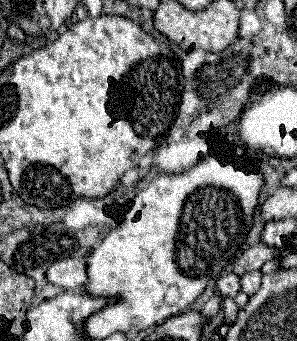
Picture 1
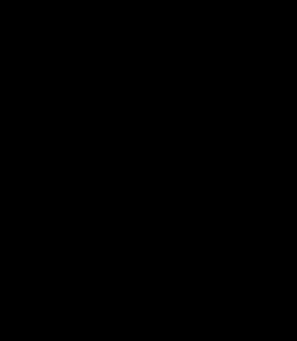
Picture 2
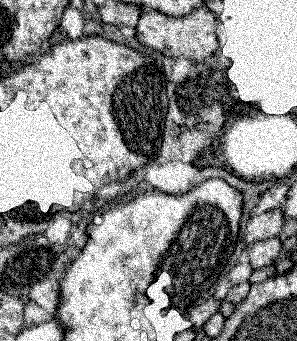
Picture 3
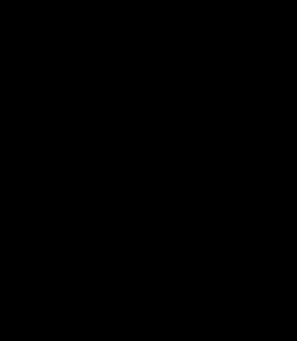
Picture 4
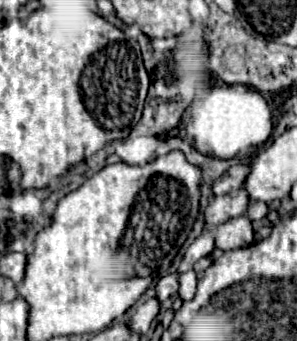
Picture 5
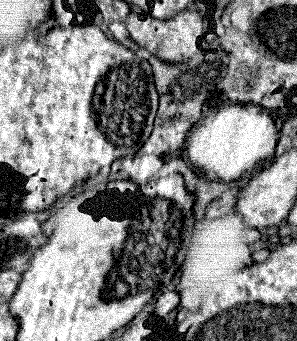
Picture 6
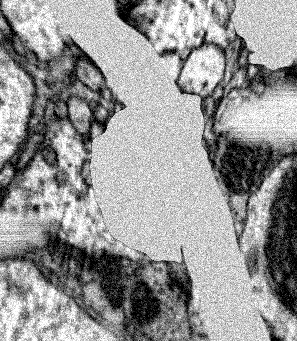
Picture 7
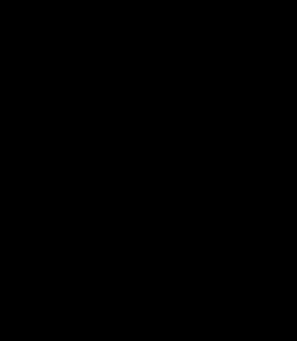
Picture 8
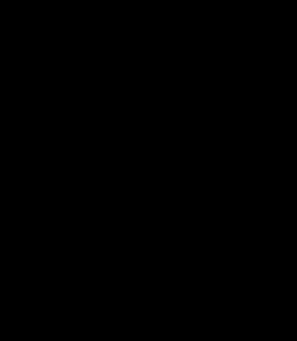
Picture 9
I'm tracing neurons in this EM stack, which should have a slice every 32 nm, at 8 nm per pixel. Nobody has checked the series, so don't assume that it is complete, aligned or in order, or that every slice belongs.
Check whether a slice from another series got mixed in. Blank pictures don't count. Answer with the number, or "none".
7

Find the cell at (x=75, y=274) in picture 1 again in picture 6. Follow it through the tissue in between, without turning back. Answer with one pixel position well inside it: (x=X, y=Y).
(x=6, y=282)

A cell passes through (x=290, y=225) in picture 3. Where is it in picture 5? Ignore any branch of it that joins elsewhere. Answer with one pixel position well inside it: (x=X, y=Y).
(x=256, y=211)

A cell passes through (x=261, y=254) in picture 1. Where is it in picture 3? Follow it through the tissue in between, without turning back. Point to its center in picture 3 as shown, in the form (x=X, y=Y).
(x=241, y=273)

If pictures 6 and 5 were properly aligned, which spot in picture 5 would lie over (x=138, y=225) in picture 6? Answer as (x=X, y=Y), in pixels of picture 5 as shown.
(x=134, y=207)

